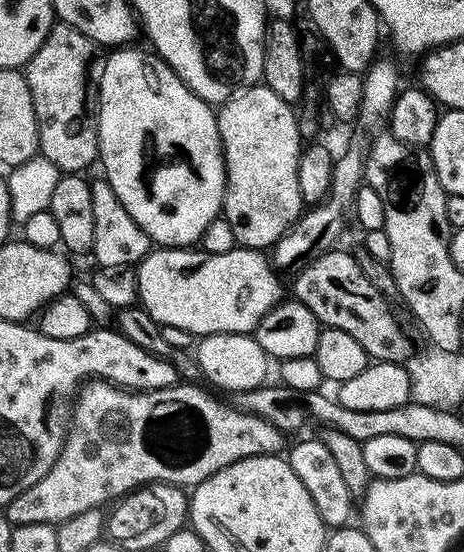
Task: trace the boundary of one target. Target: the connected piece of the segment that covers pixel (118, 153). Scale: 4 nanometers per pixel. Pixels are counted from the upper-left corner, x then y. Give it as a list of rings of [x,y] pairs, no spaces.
[[[115,47],[110,50],[111,53],[107,57],[107,62],[103,65],[103,74],[100,75],[99,81],[97,77],[97,116],[99,119],[99,156],[98,160],[103,161],[102,172],[105,174],[107,181],[113,187],[113,191],[117,191],[117,199],[121,199],[121,203],[125,206],[125,211],[129,211],[129,215],[133,215],[133,219],[137,219],[137,223],[141,227],[141,231],[145,231],[145,235],[151,237],[152,242],[159,247],[191,247],[196,243],[202,242],[205,231],[214,223],[214,221],[222,214],[223,211],[223,193],[227,190],[227,168],[223,162],[223,144],[219,138],[219,128],[217,127],[217,113],[212,106],[208,105],[206,101],[201,100],[198,95],[185,84],[184,81],[174,73],[167,64],[164,63],[162,57],[154,51],[143,49],[131,49],[135,47]]]

